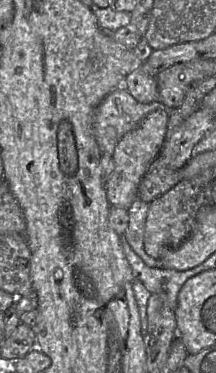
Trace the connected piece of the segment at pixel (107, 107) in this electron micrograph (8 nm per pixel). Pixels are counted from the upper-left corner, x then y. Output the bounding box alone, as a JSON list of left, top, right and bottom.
[93,86,171,155]

